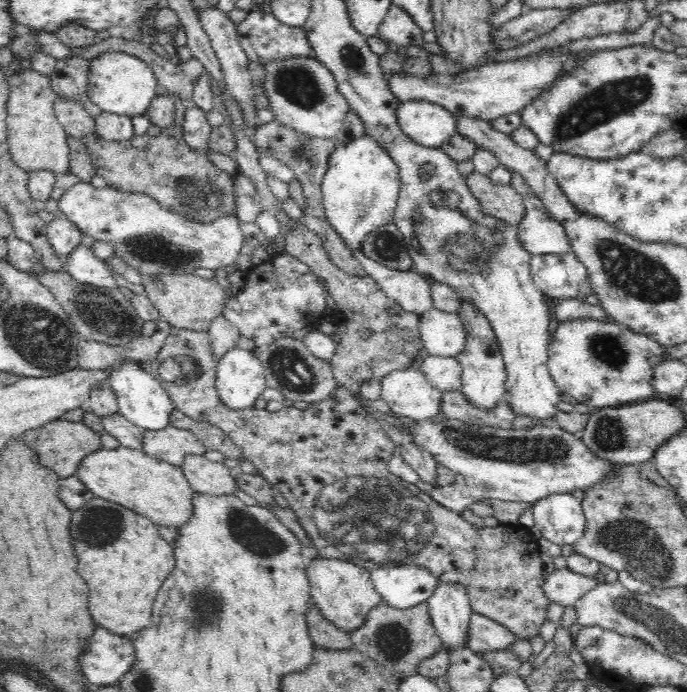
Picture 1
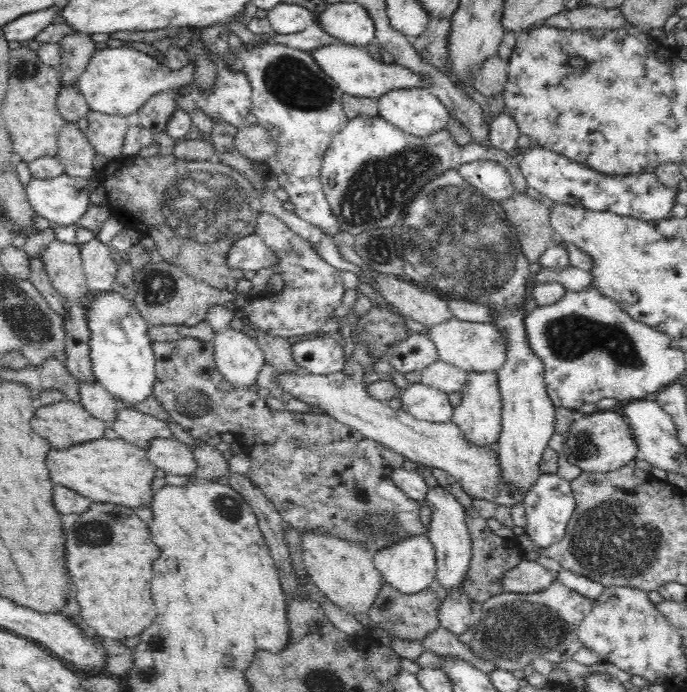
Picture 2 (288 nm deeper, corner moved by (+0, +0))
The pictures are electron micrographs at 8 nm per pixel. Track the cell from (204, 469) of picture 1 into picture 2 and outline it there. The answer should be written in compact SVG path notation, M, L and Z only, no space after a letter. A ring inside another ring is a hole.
M152 438L148 442L148 448L144 450L148 454L148 460L156 464L162 472L192 476L198 468L192 450L176 438Z

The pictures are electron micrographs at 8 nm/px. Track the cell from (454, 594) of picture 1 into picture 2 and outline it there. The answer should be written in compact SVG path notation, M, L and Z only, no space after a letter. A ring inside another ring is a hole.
M438 488L432 490L428 496L428 508L432 510L432 522L428 528L428 538L432 540L434 548L436 548L436 566L438 566L438 574L436 574L436 584L444 584L446 590L450 592L450 588L462 584L464 574L468 572L468 564L470 564L470 550L472 550L472 536L466 524L466 516L464 516L464 506L460 502L456 502L454 496L450 496L446 492L446 488Z

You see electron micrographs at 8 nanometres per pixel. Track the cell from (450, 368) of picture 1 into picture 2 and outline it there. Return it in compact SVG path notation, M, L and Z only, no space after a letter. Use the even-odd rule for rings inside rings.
M436 362L422 372L422 384L430 386L430 388L436 388L436 390L450 396L450 394L462 392L466 388L468 376L470 374L466 374L464 370L458 370L456 366Z

